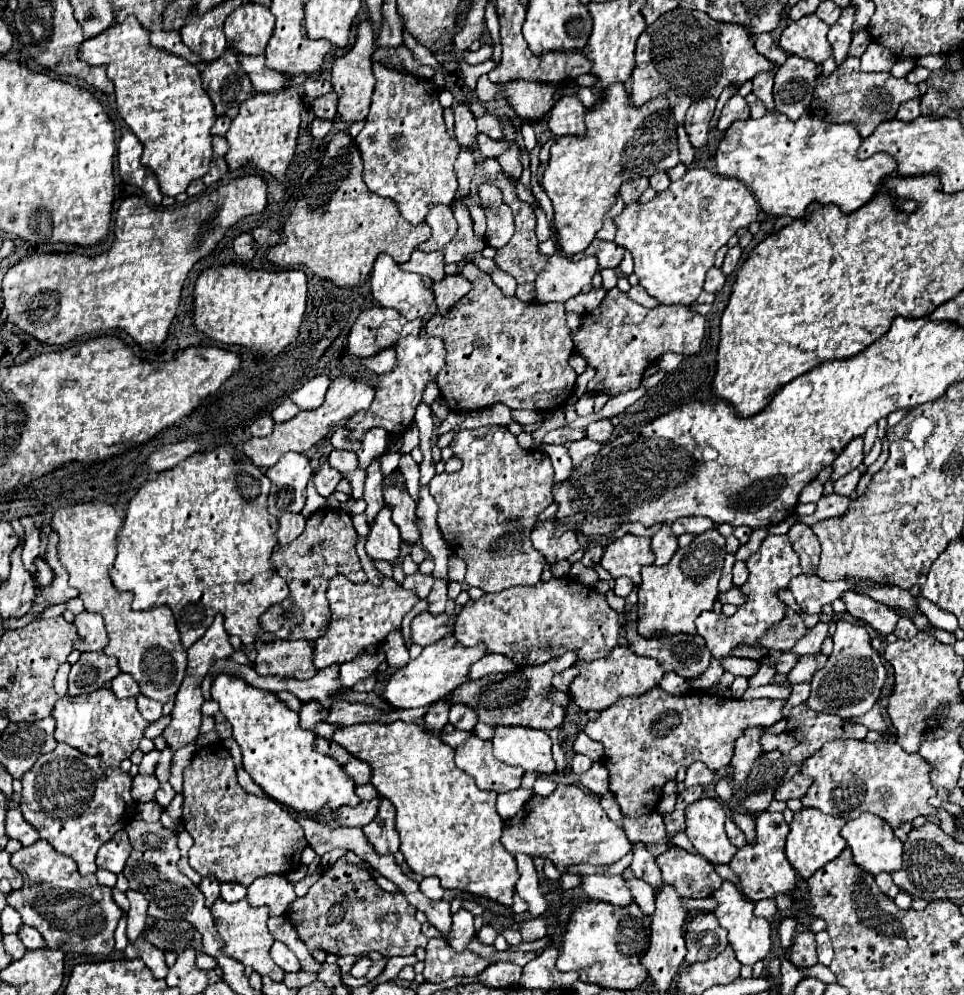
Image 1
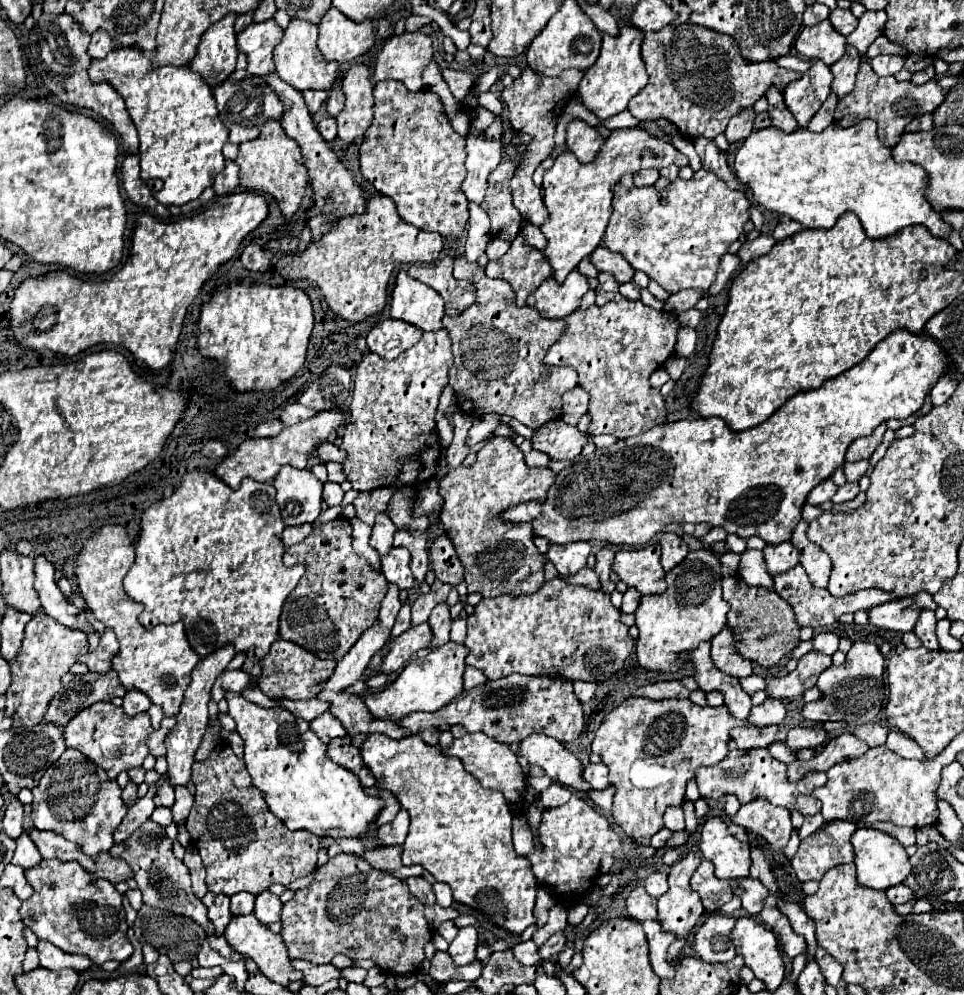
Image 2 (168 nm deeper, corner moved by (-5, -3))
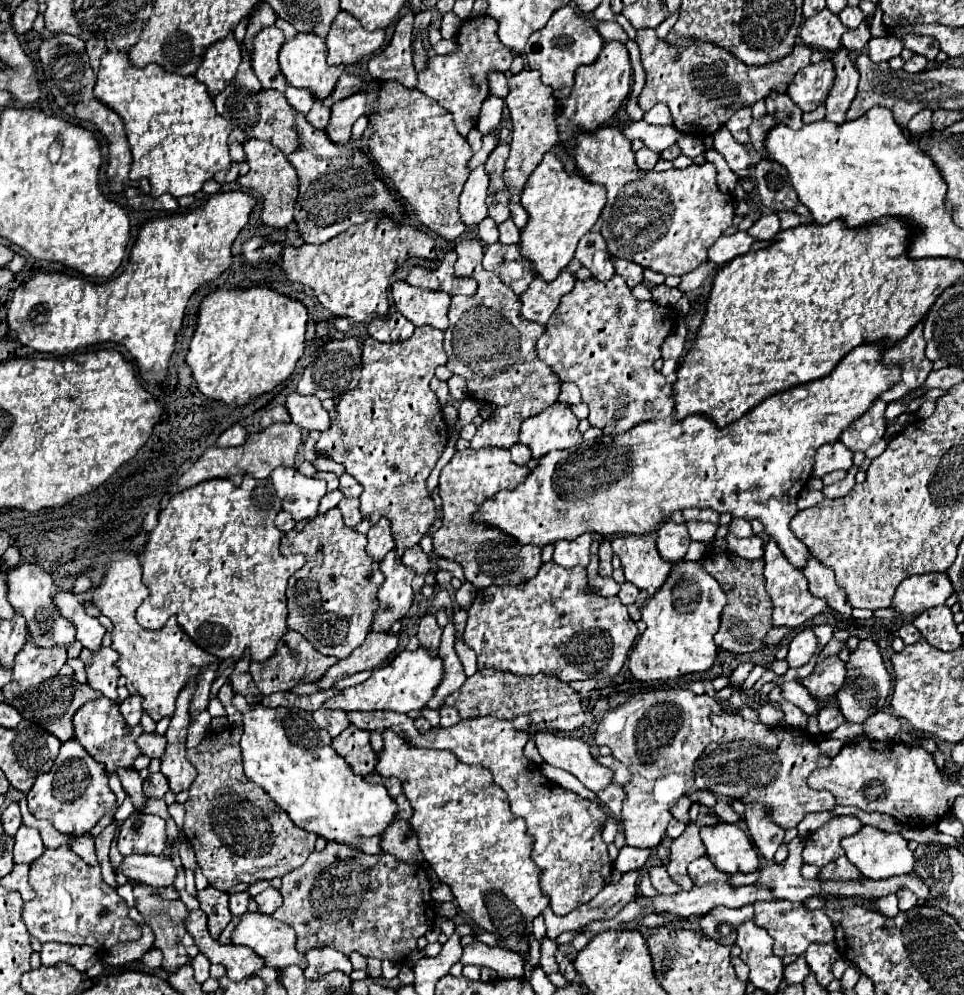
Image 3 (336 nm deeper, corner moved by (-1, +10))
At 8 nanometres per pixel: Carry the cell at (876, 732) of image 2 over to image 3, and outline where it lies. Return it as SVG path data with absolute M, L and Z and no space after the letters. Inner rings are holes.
M878 711L874 713L874 717L870 717L870 721L864 721L862 727L864 727L864 735L870 739L892 741L900 729L900 721L886 711Z

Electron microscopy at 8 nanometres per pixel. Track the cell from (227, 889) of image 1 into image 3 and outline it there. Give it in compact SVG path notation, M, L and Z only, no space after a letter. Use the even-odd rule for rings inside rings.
M248 891L230 895L230 911L232 911L232 915L244 915L248 911L248 901L250 901Z

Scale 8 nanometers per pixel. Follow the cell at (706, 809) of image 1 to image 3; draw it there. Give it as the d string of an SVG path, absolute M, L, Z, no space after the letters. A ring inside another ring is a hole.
M720 821L718 825L702 827L700 837L706 845L706 855L716 869L724 873L752 873L758 869L758 853L738 825Z

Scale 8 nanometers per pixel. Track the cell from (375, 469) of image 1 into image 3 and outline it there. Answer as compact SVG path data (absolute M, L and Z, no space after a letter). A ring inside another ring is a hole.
M382 517L376 525L372 525L372 529L368 531L368 553L376 559L382 561L386 557L386 553L390 549L394 549L394 537L390 533L390 521L386 521L386 517Z

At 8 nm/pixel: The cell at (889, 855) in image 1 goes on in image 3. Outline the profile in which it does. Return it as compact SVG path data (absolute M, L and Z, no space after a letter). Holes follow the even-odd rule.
M864 825L854 837L844 837L842 847L846 851L848 861L856 865L866 879L888 879L896 875L908 875L914 869L912 851L908 849L908 843L900 833L888 833L888 831L880 831L876 827Z

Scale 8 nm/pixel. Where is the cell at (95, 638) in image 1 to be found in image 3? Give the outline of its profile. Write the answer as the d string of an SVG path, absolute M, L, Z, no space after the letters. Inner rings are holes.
M102 647L98 651L82 649L80 659L86 663L86 675L90 687L102 691L102 695L108 699L118 701L116 681L120 677L120 671L114 667L118 653L112 647Z

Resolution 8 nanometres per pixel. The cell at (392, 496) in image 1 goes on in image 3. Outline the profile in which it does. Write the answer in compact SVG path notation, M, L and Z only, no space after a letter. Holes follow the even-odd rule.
M414 545L406 549L406 553L402 555L402 561L406 563L406 567L412 567L416 571L412 585L414 585L414 593L420 593L424 585L424 575L430 571L430 557L420 549L420 545Z

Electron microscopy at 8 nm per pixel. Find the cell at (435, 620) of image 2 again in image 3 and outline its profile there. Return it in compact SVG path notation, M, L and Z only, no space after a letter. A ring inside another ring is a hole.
M426 613L422 619L420 619L420 625L418 625L418 639L420 639L420 645L430 649L432 653L440 647L440 635L442 635L442 629L438 627L436 623L436 617L432 613Z

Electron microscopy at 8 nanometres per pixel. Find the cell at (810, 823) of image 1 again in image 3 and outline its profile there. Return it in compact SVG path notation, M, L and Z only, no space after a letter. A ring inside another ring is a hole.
M832 817L828 823L824 823L820 829L816 829L810 837L806 837L806 845L802 851L802 859L808 865L824 867L830 861L838 859L842 855L840 841L848 835L858 833L862 823L856 817Z

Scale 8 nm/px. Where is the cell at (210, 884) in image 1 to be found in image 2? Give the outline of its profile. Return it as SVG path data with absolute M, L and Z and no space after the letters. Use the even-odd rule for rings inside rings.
M206 894L202 898L202 902L208 908L208 920L214 924L214 934L222 936L224 930L226 930L226 926L232 920L232 914L228 910L230 898L226 898L224 894Z

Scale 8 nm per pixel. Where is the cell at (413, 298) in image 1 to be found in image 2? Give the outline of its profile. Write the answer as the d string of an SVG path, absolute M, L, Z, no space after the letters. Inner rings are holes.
M402 270L392 290L390 316L410 322L420 330L440 330L444 316L444 302L438 292L410 278Z

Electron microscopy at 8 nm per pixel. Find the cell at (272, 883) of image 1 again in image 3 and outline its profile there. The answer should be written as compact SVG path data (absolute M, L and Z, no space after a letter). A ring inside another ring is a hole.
M268 887L266 891L258 893L258 895L254 897L254 901L258 903L260 913L274 913L274 911L282 905L282 895L280 895L280 891L278 891L278 889Z

